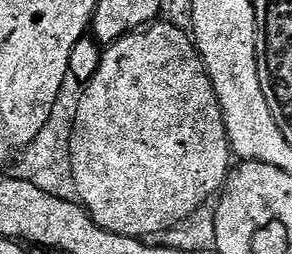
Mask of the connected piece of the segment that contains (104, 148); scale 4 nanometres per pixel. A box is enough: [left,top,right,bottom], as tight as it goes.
[71,22,233,238]

